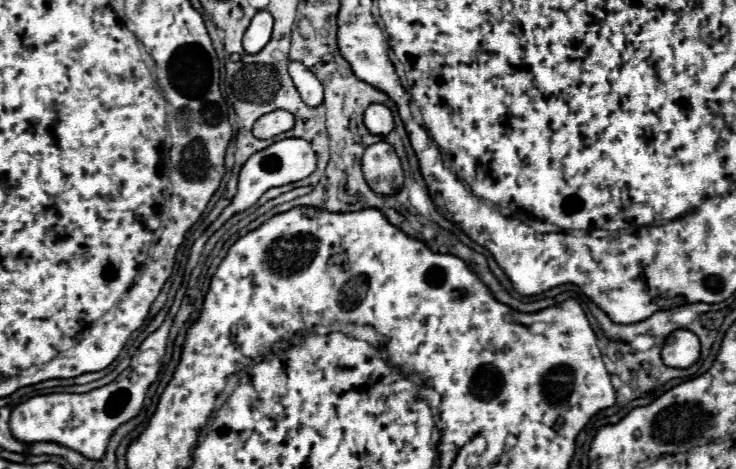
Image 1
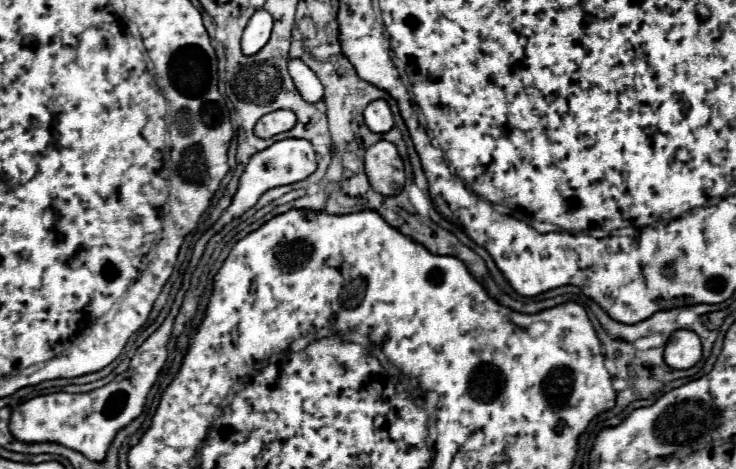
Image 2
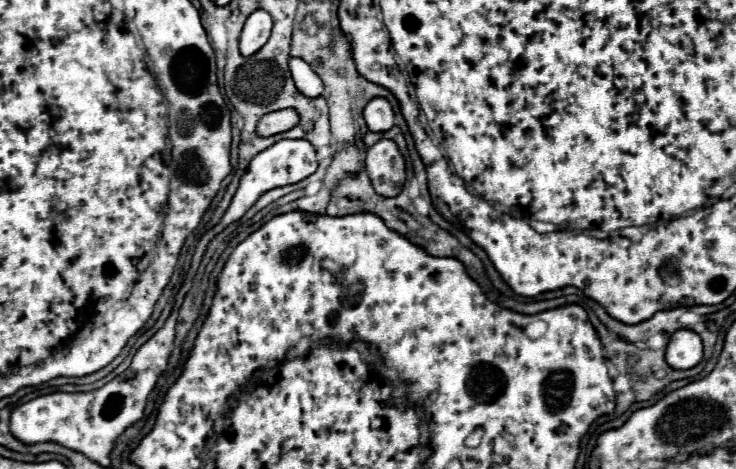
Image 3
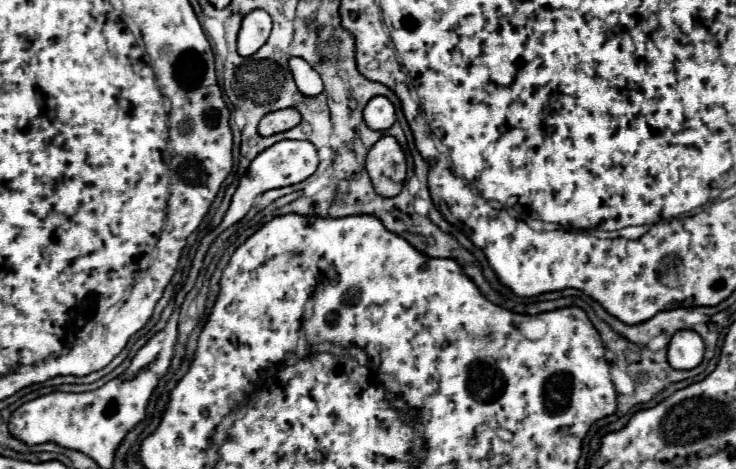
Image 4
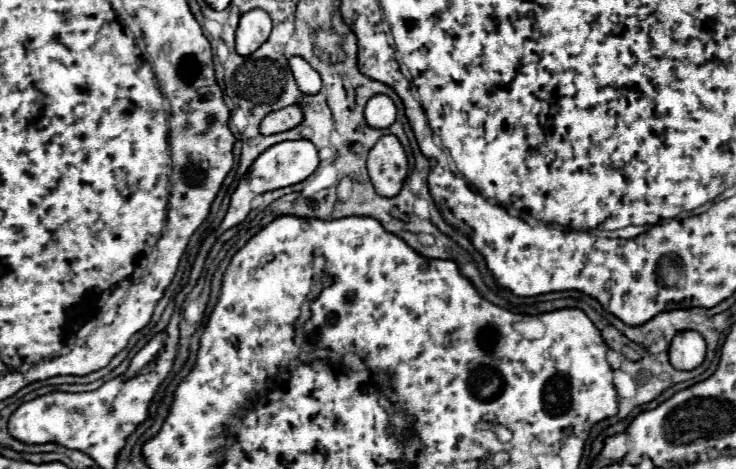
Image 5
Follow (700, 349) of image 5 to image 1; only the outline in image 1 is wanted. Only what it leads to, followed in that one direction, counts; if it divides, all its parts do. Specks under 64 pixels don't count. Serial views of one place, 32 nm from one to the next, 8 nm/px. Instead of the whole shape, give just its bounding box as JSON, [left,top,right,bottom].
[662,330,700,368]

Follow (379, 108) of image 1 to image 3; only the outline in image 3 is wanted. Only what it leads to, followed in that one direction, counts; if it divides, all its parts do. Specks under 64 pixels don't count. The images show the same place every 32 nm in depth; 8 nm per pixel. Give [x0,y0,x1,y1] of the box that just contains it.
[364,98,394,132]

